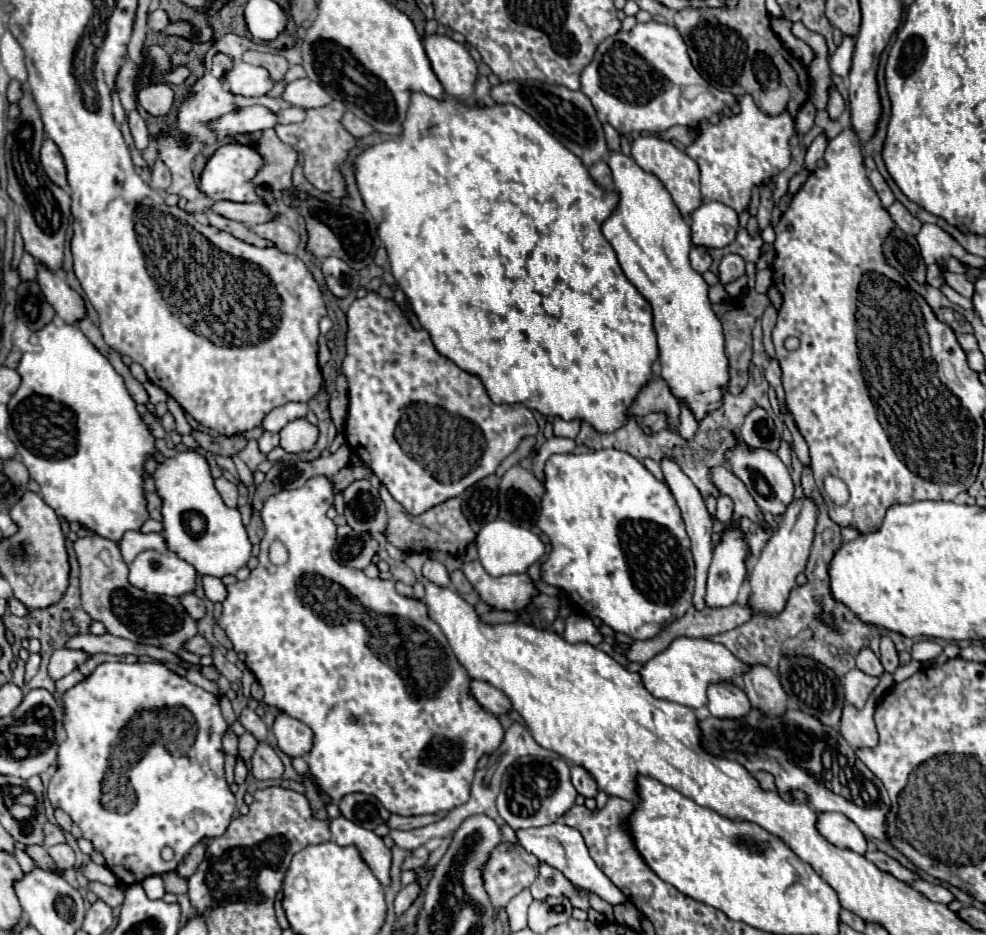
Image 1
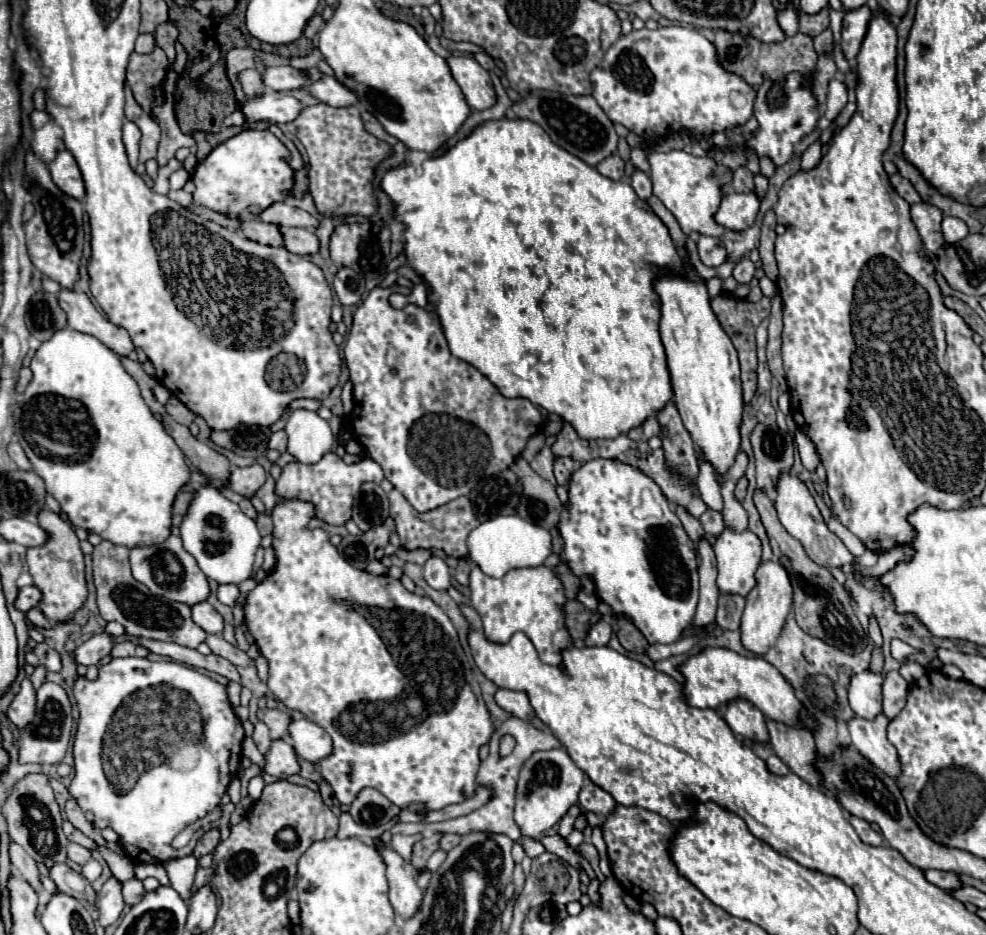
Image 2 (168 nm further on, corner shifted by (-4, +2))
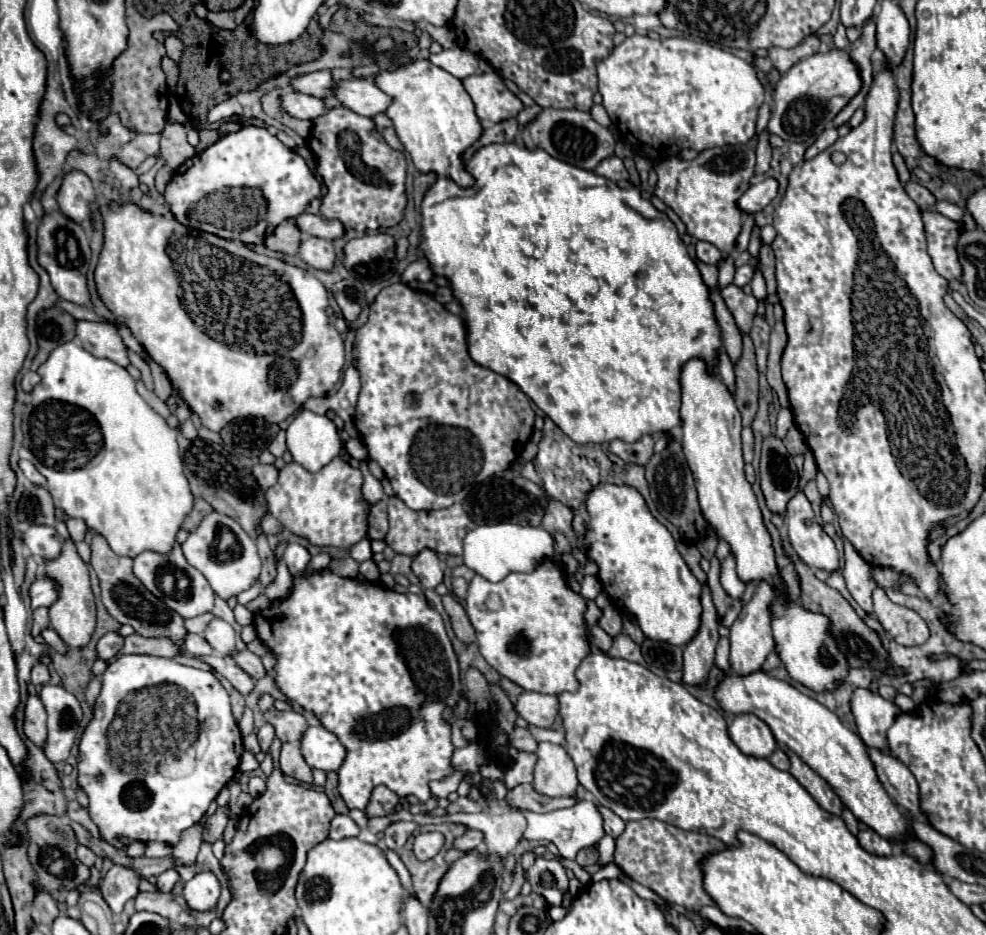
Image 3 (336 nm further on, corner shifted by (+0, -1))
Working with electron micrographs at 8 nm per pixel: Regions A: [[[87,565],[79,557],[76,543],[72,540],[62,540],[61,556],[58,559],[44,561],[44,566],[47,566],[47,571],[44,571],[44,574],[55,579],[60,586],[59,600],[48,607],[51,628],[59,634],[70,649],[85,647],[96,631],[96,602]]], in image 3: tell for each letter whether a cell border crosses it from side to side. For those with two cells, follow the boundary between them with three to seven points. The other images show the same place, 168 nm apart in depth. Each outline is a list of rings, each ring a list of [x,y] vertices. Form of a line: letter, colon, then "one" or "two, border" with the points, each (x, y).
A: one

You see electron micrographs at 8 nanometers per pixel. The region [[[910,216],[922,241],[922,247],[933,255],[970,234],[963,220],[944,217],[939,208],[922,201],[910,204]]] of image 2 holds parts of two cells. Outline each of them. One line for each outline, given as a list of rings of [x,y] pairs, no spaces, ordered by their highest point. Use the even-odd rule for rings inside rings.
[[[921,201],[910,204],[910,216],[922,241],[922,247],[933,255],[942,251],[944,240],[941,233],[941,222],[944,215],[941,210]]]
[[[951,216],[944,217],[941,222],[941,233],[943,235],[944,247],[951,246],[970,234],[968,226],[960,220]]]

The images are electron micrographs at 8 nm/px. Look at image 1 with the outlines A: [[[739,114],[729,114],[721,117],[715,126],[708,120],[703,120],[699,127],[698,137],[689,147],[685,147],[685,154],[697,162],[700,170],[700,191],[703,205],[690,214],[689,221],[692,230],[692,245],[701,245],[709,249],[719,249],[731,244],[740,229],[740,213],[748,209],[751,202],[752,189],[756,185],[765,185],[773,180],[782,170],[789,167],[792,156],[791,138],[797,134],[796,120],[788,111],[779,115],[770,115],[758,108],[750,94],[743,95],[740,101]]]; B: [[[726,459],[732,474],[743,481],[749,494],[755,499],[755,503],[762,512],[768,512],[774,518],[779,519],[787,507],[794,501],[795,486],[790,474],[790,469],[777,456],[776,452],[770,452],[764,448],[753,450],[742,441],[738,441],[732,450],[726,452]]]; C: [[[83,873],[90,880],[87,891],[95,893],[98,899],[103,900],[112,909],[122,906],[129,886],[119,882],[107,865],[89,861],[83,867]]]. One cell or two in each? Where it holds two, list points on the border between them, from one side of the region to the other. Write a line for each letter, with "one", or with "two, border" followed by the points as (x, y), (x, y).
A: two, border (704, 201), (722, 201), (739, 213)
B: one
C: two, border (118, 881), (115, 885), (107, 885), (99, 881), (90, 882)

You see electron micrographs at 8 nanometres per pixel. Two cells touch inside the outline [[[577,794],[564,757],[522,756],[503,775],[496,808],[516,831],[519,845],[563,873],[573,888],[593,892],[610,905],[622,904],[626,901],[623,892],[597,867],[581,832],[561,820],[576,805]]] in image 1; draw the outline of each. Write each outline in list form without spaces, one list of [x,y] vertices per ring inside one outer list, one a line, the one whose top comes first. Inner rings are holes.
[[[522,756],[511,764],[502,777],[502,787],[498,794],[497,806],[500,816],[513,830],[540,828],[561,820],[575,804],[577,790],[573,787],[570,765],[564,757]]]
[[[558,820],[540,828],[517,830],[516,838],[526,852],[530,852],[538,860],[546,862],[547,865],[551,865],[560,873],[563,873],[569,884],[573,882],[573,885],[571,885],[573,888],[585,890],[586,893],[593,892],[610,905],[622,904],[626,901],[623,892],[597,867],[597,864],[591,858],[589,849],[587,849],[583,835],[576,828]]]

